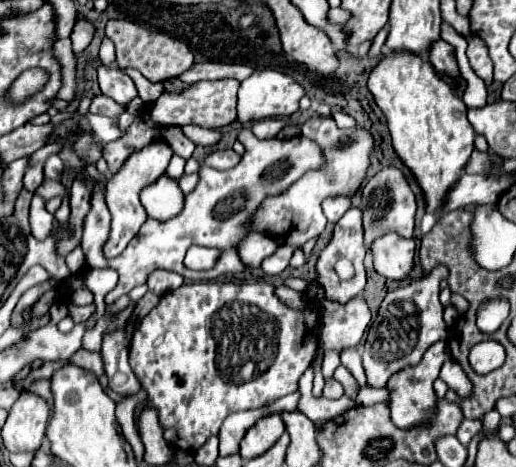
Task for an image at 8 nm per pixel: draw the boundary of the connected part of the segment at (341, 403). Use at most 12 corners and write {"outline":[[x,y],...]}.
{"outline":[[315,367],[299,381],[299,411],[311,421],[339,417],[355,405],[340,399],[315,399],[311,395]]}

